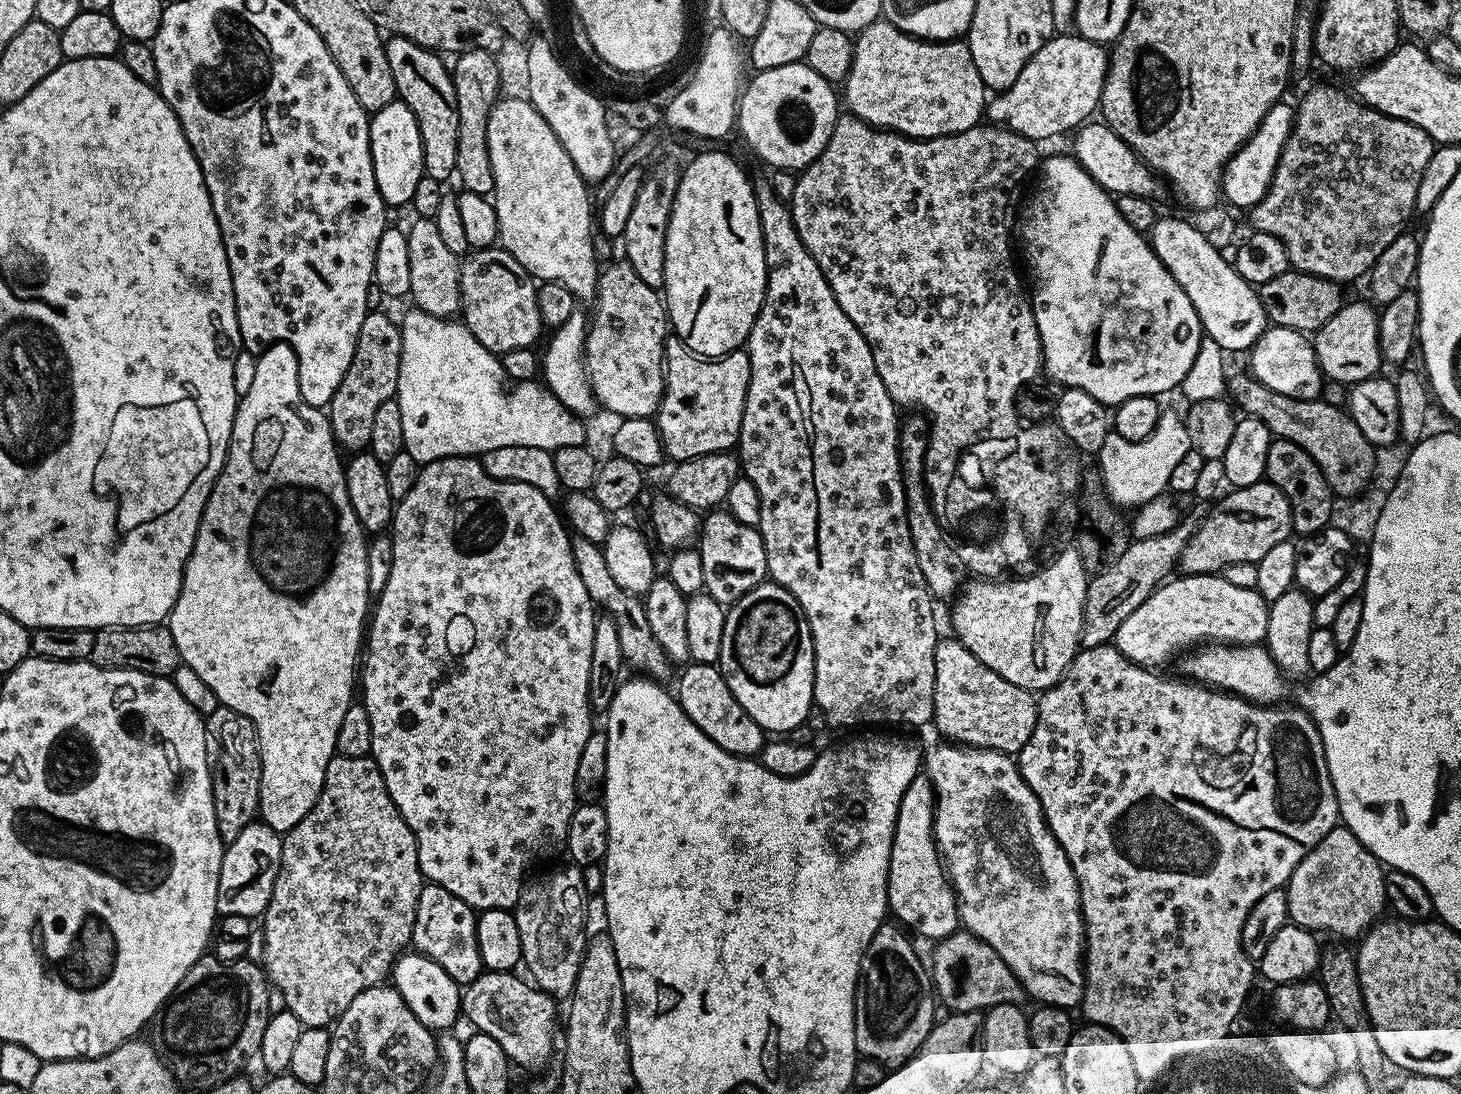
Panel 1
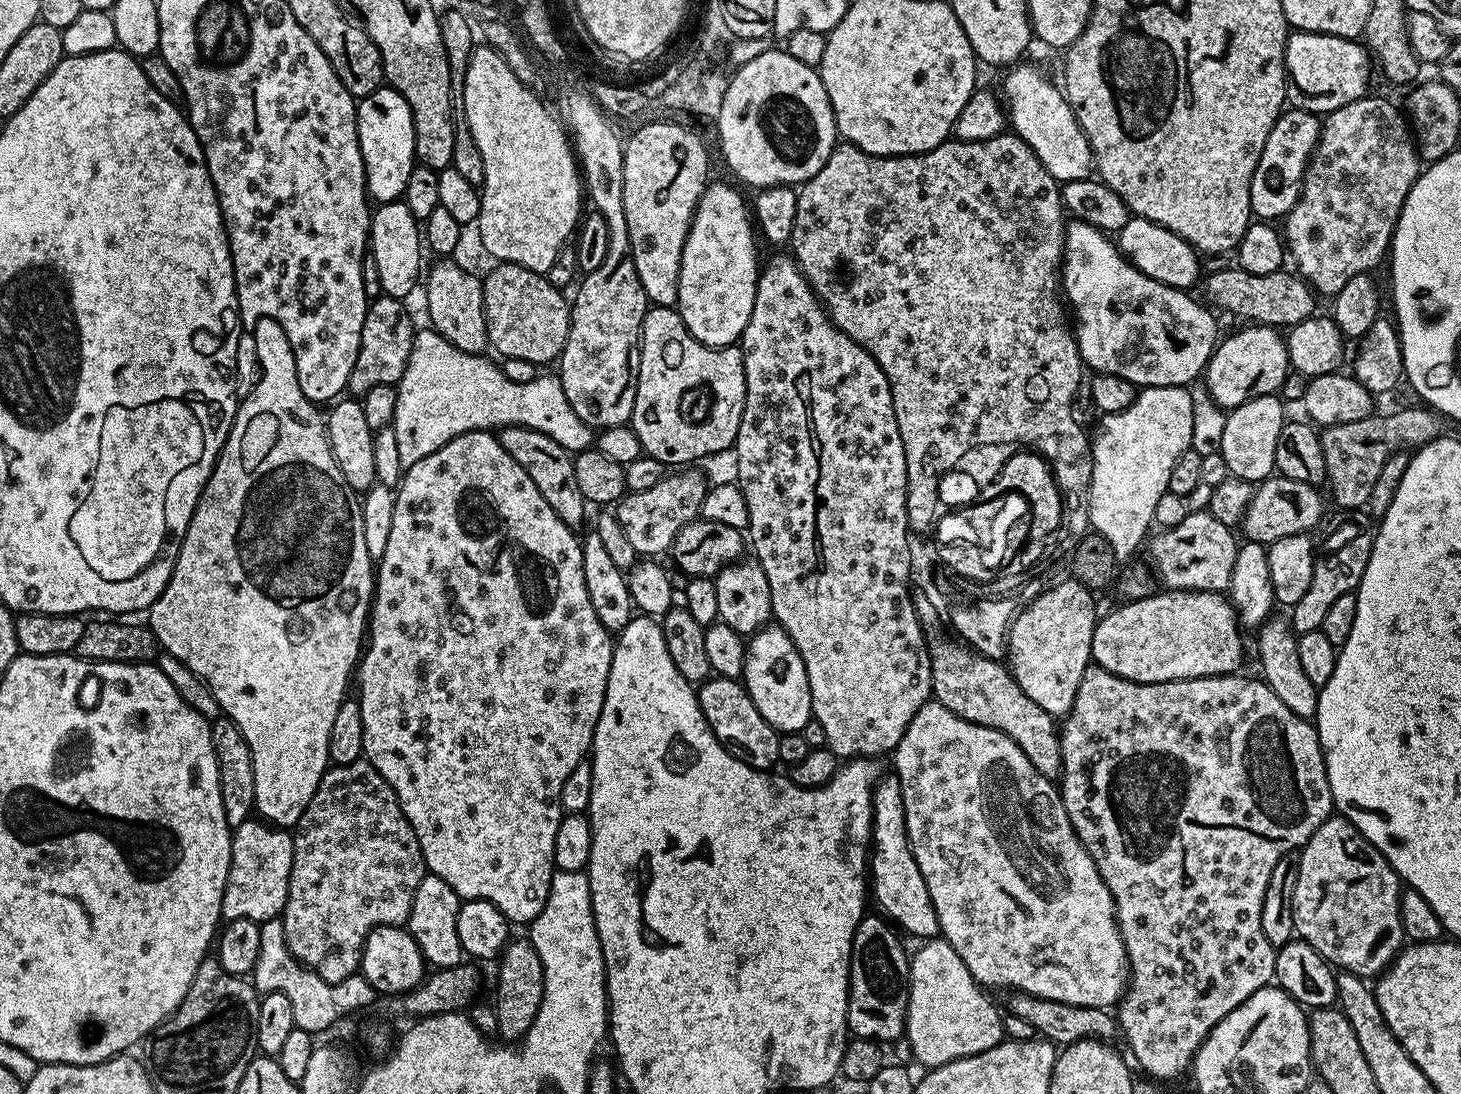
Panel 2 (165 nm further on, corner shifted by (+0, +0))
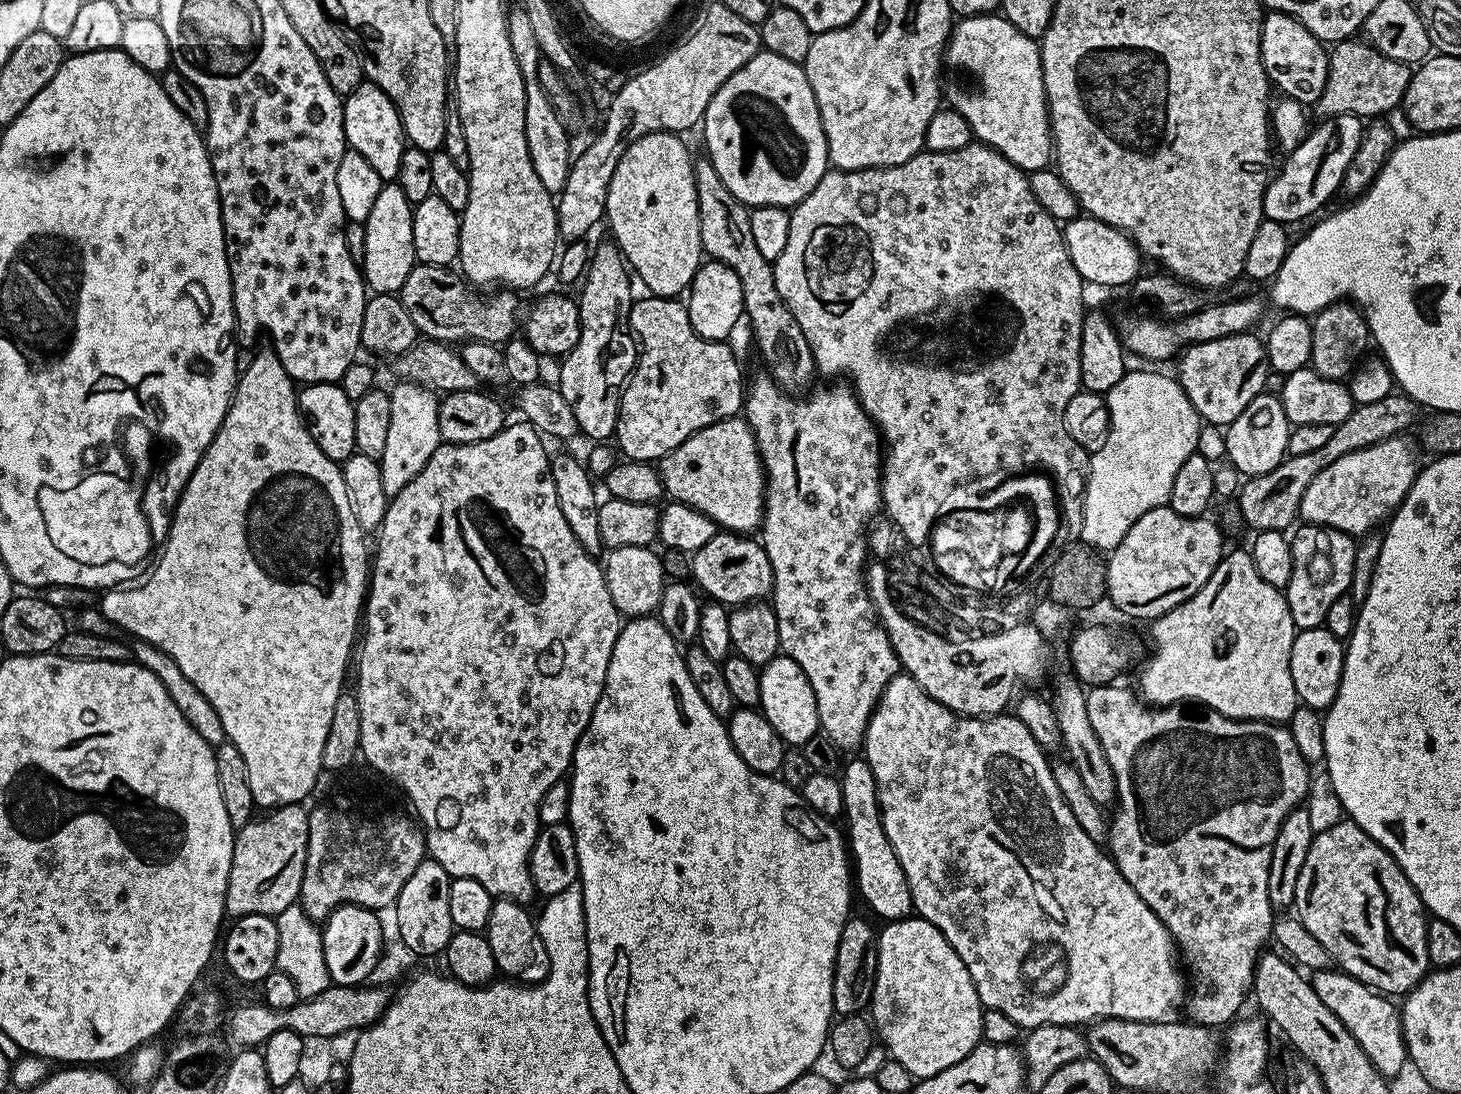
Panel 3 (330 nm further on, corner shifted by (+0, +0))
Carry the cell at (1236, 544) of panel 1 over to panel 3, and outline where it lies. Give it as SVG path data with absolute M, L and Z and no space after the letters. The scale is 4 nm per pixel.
M1404 434L1391 436L1374 446L1366 446L1357 452L1342 454L1338 462L1330 462L1330 466L1326 466L1326 470L1322 470L1322 474L1318 474L1318 478L1314 478L1310 486L1306 486L1306 494L1302 494L1300 503L1299 519L1309 524L1322 524L1325 528L1336 528L1339 532L1344 532L1353 538L1363 538L1373 530L1379 529L1399 508L1410 486L1416 481L1418 471L1416 452L1412 449L1408 438Z

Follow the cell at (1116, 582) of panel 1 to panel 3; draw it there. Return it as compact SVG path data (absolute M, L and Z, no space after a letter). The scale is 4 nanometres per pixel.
M1391 394L1378 402L1366 402L1353 407L1350 418L1333 427L1330 442L1326 442L1326 446L1310 454L1288 456L1281 464L1274 466L1274 470L1247 477L1240 488L1241 518L1256 532L1284 532L1291 529L1297 523L1306 486L1310 486L1310 482L1314 482L1314 478L1318 478L1318 474L1322 474L1322 470L1326 470L1330 462L1338 462L1342 454L1357 452L1391 436L1407 433L1407 428L1415 429L1421 419L1420 412L1422 413L1421 405L1412 397L1403 394Z

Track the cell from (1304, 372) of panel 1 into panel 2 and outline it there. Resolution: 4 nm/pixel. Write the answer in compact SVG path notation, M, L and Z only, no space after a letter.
M1244 326L1241 332L1219 341L1202 373L1212 401L1219 408L1231 410L1250 398L1279 393L1284 379L1290 376L1288 345L1285 337L1271 326Z

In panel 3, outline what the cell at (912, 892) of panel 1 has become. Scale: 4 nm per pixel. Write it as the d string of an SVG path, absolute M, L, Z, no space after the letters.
M856 758L843 765L839 778L844 799L843 819L848 820L846 844L854 861L854 884L859 899L861 896L881 916L881 921L907 920L914 912L912 895L906 874L894 854L894 846L890 846L890 838L886 838L886 830L882 826L874 770L870 770L864 759Z

